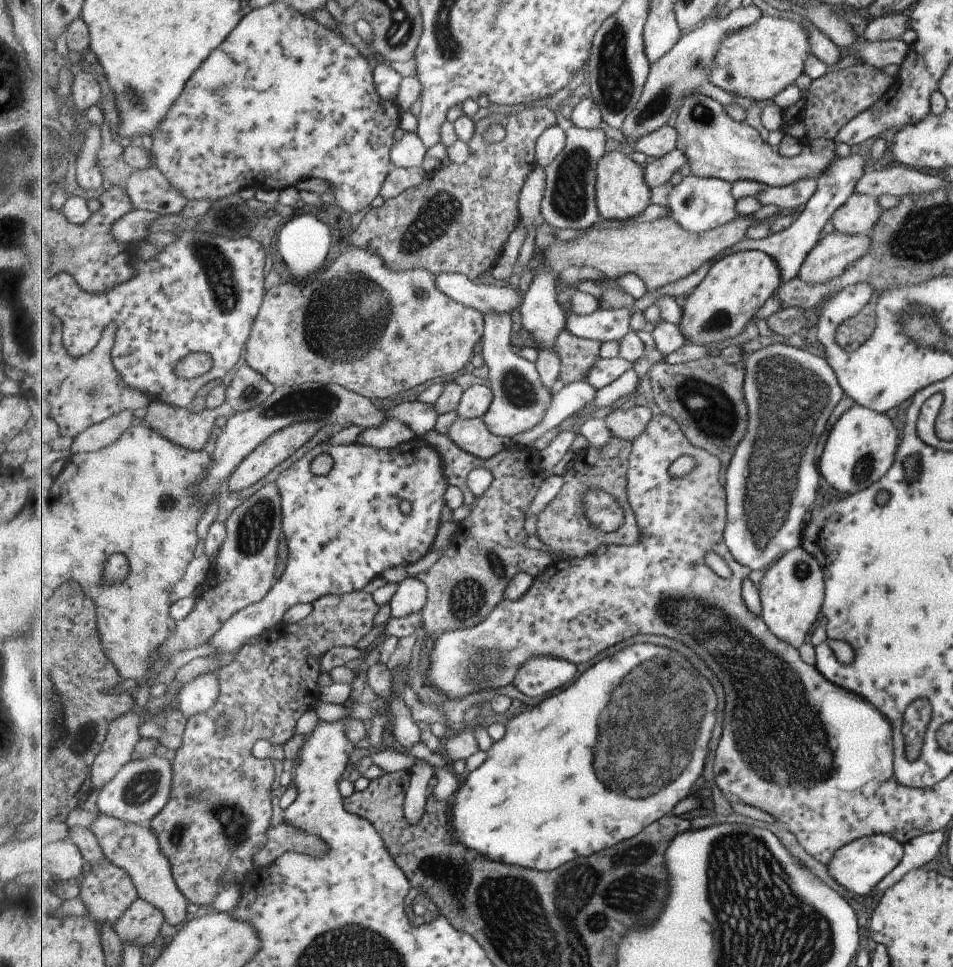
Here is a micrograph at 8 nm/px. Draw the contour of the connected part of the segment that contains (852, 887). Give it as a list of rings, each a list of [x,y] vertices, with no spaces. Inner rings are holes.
[[[871,835],[870,837],[861,837],[858,840],[851,841],[837,850],[830,861],[826,862],[827,874],[831,880],[839,886],[843,886],[846,892],[853,892],[857,896],[869,896],[870,890],[876,882],[879,882],[892,868],[897,866],[902,857],[902,844],[887,835]]]

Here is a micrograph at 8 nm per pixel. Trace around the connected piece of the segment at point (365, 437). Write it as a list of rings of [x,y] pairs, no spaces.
[[[393,417],[387,418],[379,426],[363,431],[357,441],[380,449],[397,448],[416,436],[416,430],[411,425]]]

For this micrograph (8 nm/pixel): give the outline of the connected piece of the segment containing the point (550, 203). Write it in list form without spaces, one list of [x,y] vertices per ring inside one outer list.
[[[573,126],[566,131],[566,147],[546,168],[546,193],[542,199],[542,218],[559,230],[572,228],[585,231],[600,222],[602,214],[596,199],[598,162],[607,152],[607,136],[601,129]]]

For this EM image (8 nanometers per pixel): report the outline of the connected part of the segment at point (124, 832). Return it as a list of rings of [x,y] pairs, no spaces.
[[[99,813],[99,819],[91,824],[91,828],[94,830],[106,858],[133,877],[139,896],[158,906],[159,910],[166,915],[166,922],[171,926],[183,925],[183,922],[187,920],[187,912],[189,912],[187,908],[189,908],[190,901],[177,886],[171,863],[166,856],[163,856],[159,839],[151,828],[139,823],[126,823],[117,817],[101,813]]]

